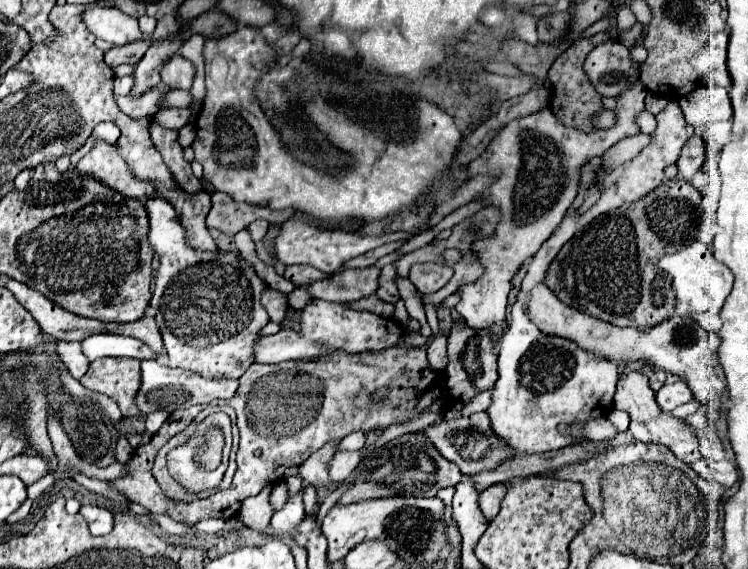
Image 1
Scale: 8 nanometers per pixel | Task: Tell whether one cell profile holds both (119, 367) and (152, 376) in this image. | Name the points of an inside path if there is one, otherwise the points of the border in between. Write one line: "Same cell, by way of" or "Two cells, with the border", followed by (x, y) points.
Two cells, with the border (140, 361), (142, 384), (141, 389), (139, 390), (139, 393), (136, 397), (136, 403), (137, 406), (140, 408), (142, 416)

